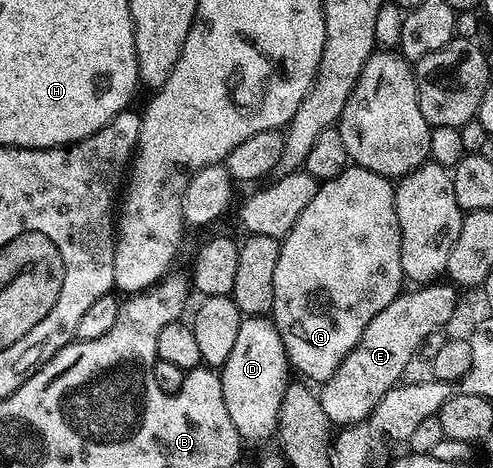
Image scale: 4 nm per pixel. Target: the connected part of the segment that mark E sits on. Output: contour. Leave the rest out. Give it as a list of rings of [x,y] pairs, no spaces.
[[[432,282],[410,290],[400,292],[369,326],[365,326],[365,334],[361,334],[357,346],[353,346],[334,375],[318,389],[319,401],[325,406],[325,414],[329,414],[332,425],[346,426],[364,420],[388,390],[404,379],[403,371],[425,338],[434,331],[446,329],[454,318],[459,292],[450,283]]]

